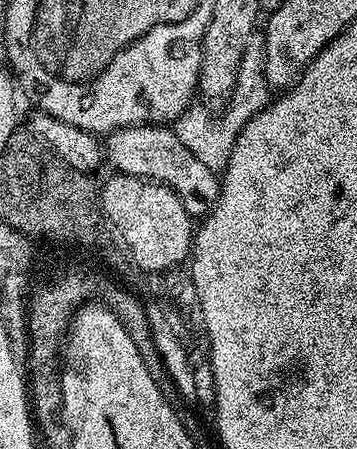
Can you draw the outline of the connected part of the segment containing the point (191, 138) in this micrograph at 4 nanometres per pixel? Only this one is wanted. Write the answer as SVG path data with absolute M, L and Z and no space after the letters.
M256 33L249 39L242 53L241 67L238 68L238 83L235 84L234 91L230 95L228 104L230 107L223 121L215 119L206 104L193 103L173 123L173 128L181 143L185 144L185 147L189 148L189 151L193 152L205 167L221 173L227 168L231 151L245 123L270 104L270 101L271 88L264 75L263 36Z

